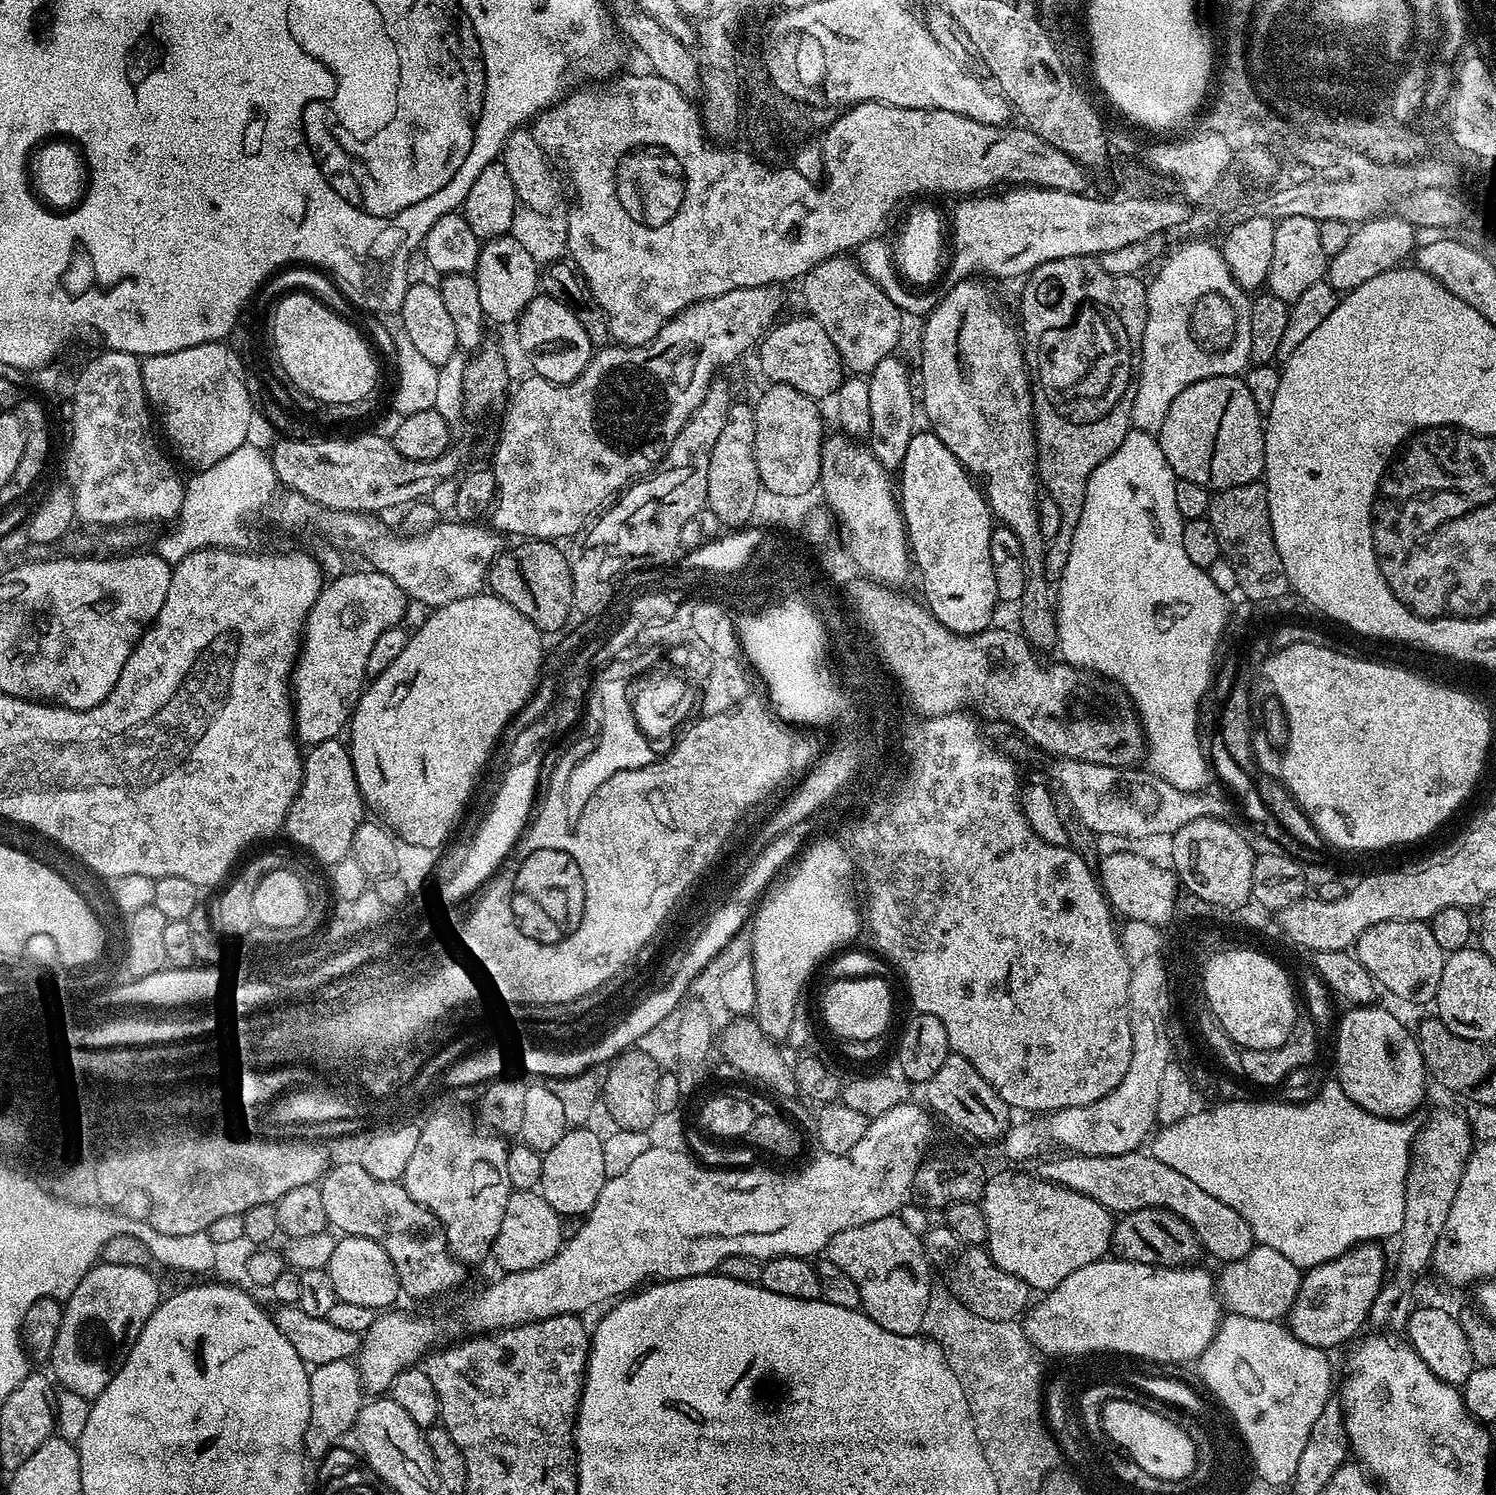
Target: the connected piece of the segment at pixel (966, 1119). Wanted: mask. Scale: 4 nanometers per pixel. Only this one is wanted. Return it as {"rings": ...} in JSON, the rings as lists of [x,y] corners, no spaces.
{"rings":[[[950,1054],[942,1070],[926,1082],[926,1088],[927,1107],[937,1108],[954,1127],[969,1132],[976,1140],[999,1141],[1010,1127],[1008,1103],[1000,1097],[998,1090],[994,1090],[994,1086],[990,1086],[990,1082],[986,1082],[986,1078],[982,1078],[982,1074],[978,1074],[978,1070],[974,1070],[974,1066],[970,1066],[970,1062],[966,1062],[966,1058]]]}

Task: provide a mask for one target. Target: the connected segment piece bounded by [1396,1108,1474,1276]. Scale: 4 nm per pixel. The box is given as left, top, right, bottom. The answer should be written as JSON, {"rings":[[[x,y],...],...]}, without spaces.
{"rings":[[[1436,1108],[1433,1110],[1424,1128],[1419,1129],[1418,1135],[1413,1137],[1412,1158],[1408,1165],[1408,1178],[1404,1192],[1403,1230],[1400,1233],[1400,1254],[1396,1258],[1396,1268],[1408,1268],[1415,1276],[1421,1275],[1424,1268],[1428,1268],[1434,1246],[1445,1228],[1446,1218],[1449,1217],[1450,1207],[1457,1196],[1458,1186],[1461,1184],[1464,1168],[1474,1150],[1474,1135],[1471,1121],[1465,1114],[1458,1114],[1450,1108]]]}

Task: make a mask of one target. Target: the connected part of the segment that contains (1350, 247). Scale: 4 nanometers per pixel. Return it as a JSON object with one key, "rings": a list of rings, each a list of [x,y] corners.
{"rings":[[[1380,214],[1363,223],[1357,223],[1353,227],[1345,248],[1330,257],[1326,269],[1326,279],[1329,286],[1338,294],[1352,292],[1358,286],[1362,286],[1362,282],[1370,282],[1370,278],[1378,278],[1378,274],[1382,274],[1386,270],[1401,267],[1407,261],[1404,259],[1407,256],[1409,259],[1413,255],[1418,244],[1417,229],[1397,214],[1383,215]]]}

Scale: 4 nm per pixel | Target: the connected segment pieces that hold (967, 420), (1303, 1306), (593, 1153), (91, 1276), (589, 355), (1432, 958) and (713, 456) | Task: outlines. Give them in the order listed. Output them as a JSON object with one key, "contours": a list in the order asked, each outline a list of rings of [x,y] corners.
{"contours":[[[[969,278],[967,280],[957,280],[943,294],[935,308],[927,313],[928,321],[924,324],[924,333],[920,336],[920,376],[924,379],[924,412],[928,415],[931,431],[935,432],[938,439],[950,450],[961,464],[971,473],[986,479],[984,485],[985,499],[993,515],[1007,528],[1014,530],[1018,537],[1018,542],[1022,545],[1023,569],[1026,578],[1029,576],[1043,576],[1045,570],[1045,550],[1047,540],[1038,525],[1036,505],[1039,503],[1040,483],[1038,479],[1038,469],[1036,466],[1036,429],[1032,419],[1032,382],[1028,378],[1028,367],[1024,361],[1024,345],[1021,333],[1004,317],[1004,312],[996,308],[992,301],[992,292],[983,284],[985,281],[980,278]]],[[[1365,1242],[1356,1245],[1348,1252],[1343,1252],[1337,1260],[1328,1260],[1324,1264],[1319,1264],[1307,1269],[1301,1275],[1300,1289],[1292,1303],[1292,1309],[1286,1317],[1286,1327],[1294,1338],[1306,1342],[1315,1348],[1333,1350],[1339,1344],[1344,1344],[1360,1327],[1366,1324],[1371,1308],[1375,1305],[1381,1289],[1386,1284],[1384,1278],[1384,1252],[1379,1243]]],[[[572,1126],[565,1132],[562,1142],[543,1153],[544,1165],[538,1189],[541,1196],[561,1217],[583,1217],[594,1206],[598,1194],[604,1189],[606,1166],[602,1163],[602,1140],[587,1126]]],[[[97,1263],[90,1269],[68,1297],[64,1304],[62,1326],[59,1327],[58,1338],[54,1340],[54,1350],[50,1357],[50,1365],[56,1371],[55,1379],[60,1379],[64,1386],[82,1394],[89,1402],[100,1396],[106,1386],[110,1386],[114,1374],[124,1364],[128,1351],[140,1337],[140,1332],[162,1299],[155,1278],[146,1269],[135,1268],[132,1264],[104,1263]]],[[[537,294],[536,297],[528,304],[528,311],[520,317],[518,321],[518,329],[520,328],[520,344],[530,351],[536,352],[532,356],[532,369],[535,375],[546,378],[555,384],[569,384],[571,380],[576,380],[582,374],[582,370],[586,370],[586,366],[592,361],[594,355],[594,342],[586,334],[586,330],[582,330],[582,322],[578,322],[576,313],[571,308],[559,300],[555,295]]],[[[1391,920],[1390,922],[1378,922],[1367,928],[1357,938],[1354,945],[1354,955],[1381,989],[1394,991],[1399,997],[1412,999],[1422,1005],[1435,1001],[1446,953],[1438,946],[1438,941],[1434,938],[1431,927],[1425,921]]],[[[733,403],[732,409],[728,411],[726,426],[722,426],[722,434],[718,434],[718,442],[714,442],[714,450],[710,454],[706,508],[707,511],[712,511],[728,530],[743,529],[751,521],[754,501],[762,487],[754,446],[755,433],[756,413],[753,405]]]]}

